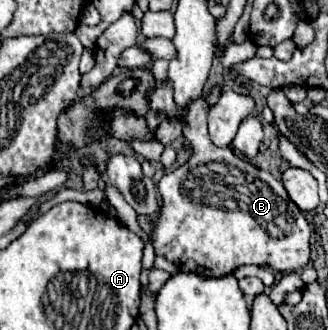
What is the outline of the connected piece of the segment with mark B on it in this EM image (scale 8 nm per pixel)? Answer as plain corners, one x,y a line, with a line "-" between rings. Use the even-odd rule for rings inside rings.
198,99
182,117
184,137
194,145
192,157
172,173
166,173
158,191
162,197
162,213
154,223
154,249
156,255
164,255
180,271
196,273
200,277
216,279
234,273
244,265
272,267
280,273
294,273
304,269
310,263
310,235
312,227
308,225
302,211
292,203
284,185
268,171
262,171
250,165
246,159
240,159
230,147
216,147
206,129
208,103

